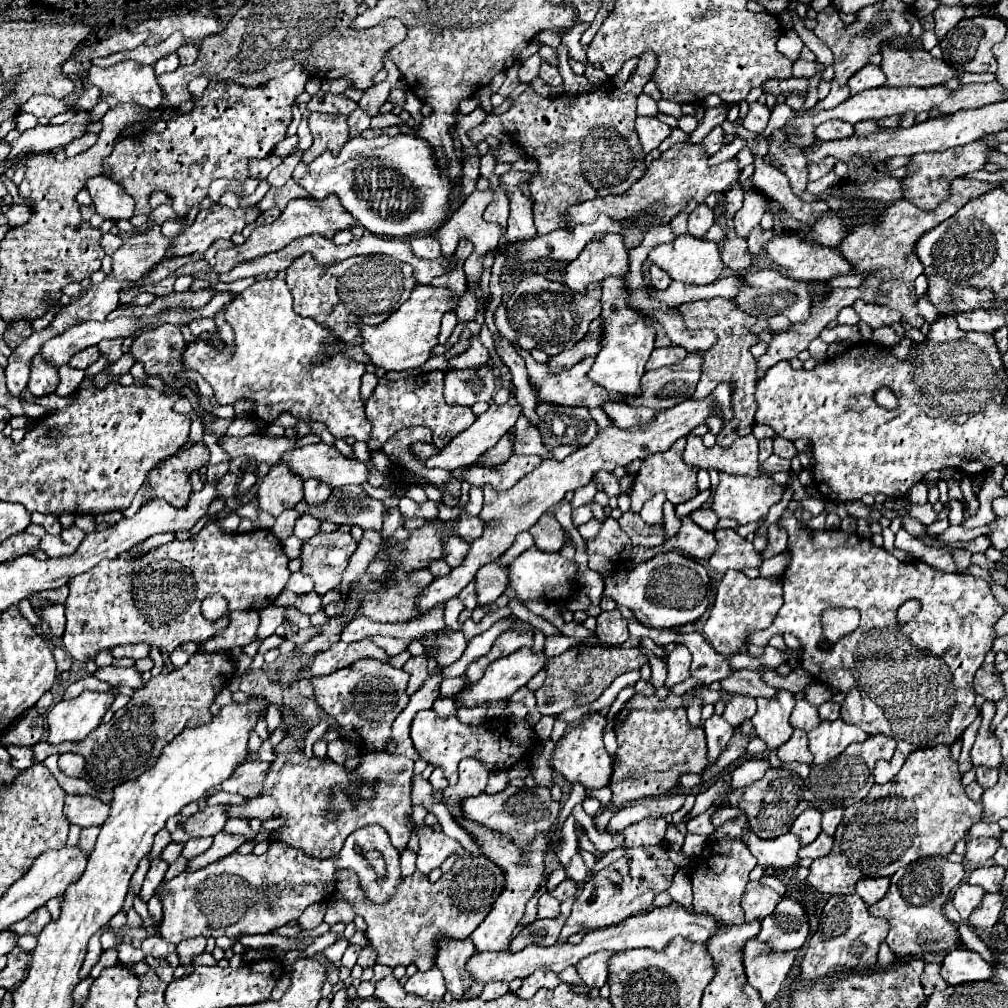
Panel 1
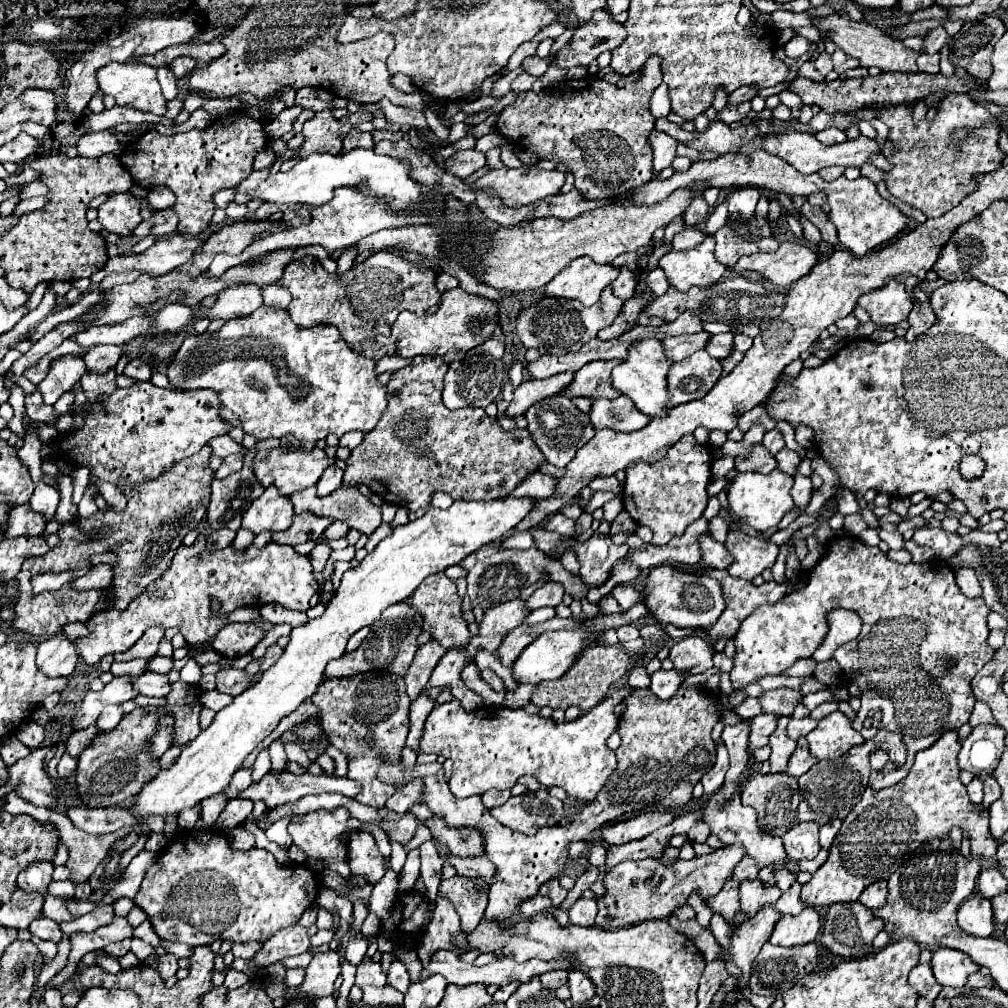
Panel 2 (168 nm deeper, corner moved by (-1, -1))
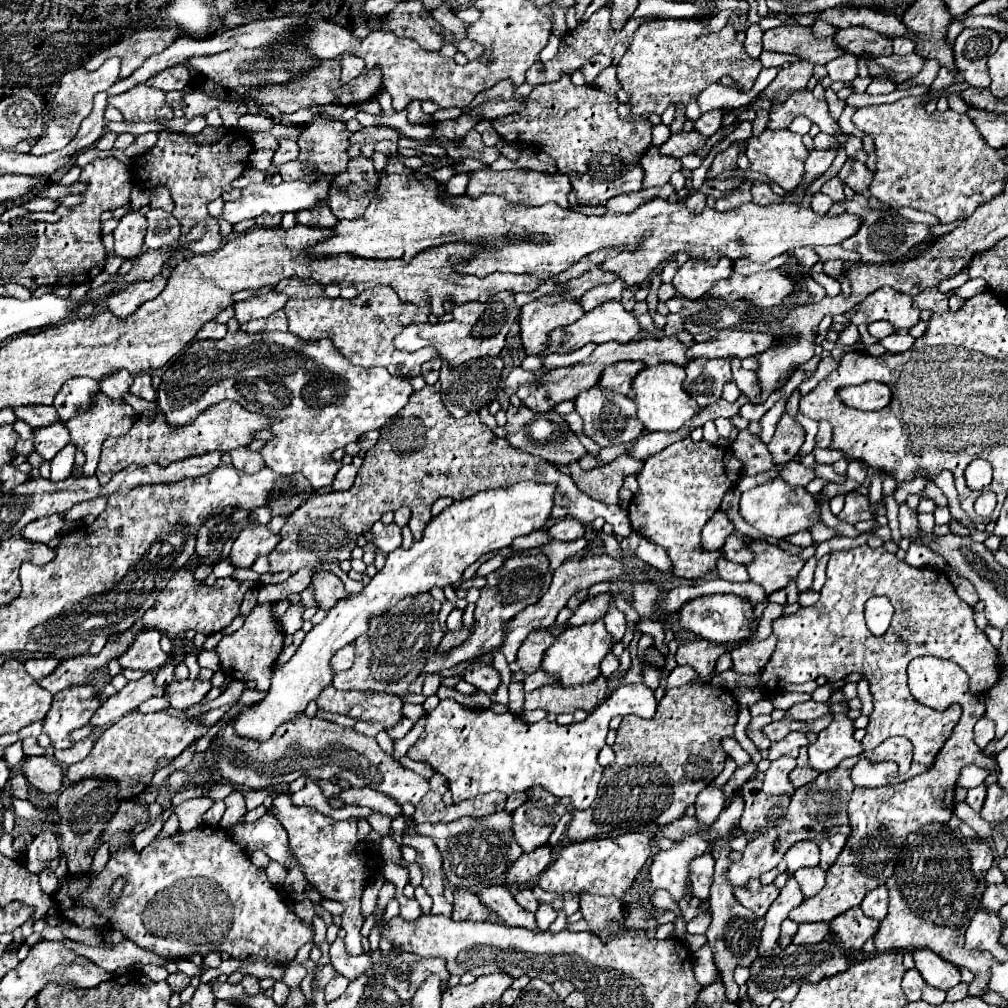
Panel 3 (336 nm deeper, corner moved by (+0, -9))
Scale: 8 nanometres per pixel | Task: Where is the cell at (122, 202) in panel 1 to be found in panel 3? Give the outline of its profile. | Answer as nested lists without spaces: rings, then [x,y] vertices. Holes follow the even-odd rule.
[[[128,212],[118,220],[114,236],[114,252],[122,256],[124,260],[132,260],[140,256],[142,244],[144,244],[144,230],[146,230],[146,218],[140,212]]]

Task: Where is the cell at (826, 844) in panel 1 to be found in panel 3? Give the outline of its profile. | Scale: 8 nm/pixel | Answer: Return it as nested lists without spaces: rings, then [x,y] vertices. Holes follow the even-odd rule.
[[[816,866],[816,868],[800,868],[798,872],[794,872],[794,878],[798,880],[798,884],[802,888],[802,894],[806,898],[810,898],[810,896],[814,896],[816,892],[822,890],[824,880],[826,880],[826,872],[820,870],[820,866]]]

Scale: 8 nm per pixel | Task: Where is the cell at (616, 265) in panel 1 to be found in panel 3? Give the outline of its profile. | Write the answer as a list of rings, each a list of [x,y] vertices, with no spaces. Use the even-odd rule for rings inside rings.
[[[546,298],[532,300],[520,310],[520,334],[526,354],[538,354],[548,346],[548,332],[558,326],[568,326],[582,318],[584,308],[580,300],[566,298],[556,304],[548,304]]]

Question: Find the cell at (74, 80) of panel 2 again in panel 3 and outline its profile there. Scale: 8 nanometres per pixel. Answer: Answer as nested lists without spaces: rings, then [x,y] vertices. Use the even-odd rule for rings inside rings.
[[[110,58],[106,60],[98,70],[90,72],[86,68],[76,68],[76,70],[70,70],[62,76],[60,80],[60,88],[58,88],[58,94],[52,103],[52,110],[49,114],[48,125],[44,134],[40,136],[40,140],[32,146],[32,154],[36,156],[42,156],[42,154],[48,154],[48,152],[54,152],[54,150],[62,150],[78,132],[80,128],[80,122],[90,114],[92,110],[92,98],[94,94],[98,94],[100,90],[106,90],[110,88],[116,80],[118,80],[118,74],[120,74],[120,58]]]

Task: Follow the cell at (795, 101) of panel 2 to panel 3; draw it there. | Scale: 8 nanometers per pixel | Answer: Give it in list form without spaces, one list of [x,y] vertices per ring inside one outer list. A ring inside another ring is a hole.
[[[798,116],[790,125],[790,131],[805,135],[809,132],[812,122],[805,116]]]

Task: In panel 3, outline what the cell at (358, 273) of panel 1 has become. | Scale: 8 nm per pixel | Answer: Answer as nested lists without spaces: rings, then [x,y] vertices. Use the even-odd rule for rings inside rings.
[[[286,278],[274,286],[278,294],[286,294],[288,302],[284,306],[284,312],[290,320],[290,332],[304,338],[304,340],[320,340],[330,338],[334,346],[352,360],[352,364],[370,368],[380,366],[386,368],[392,376],[418,376],[420,368],[426,360],[438,356],[434,347],[425,347],[417,352],[396,350],[392,340],[400,332],[404,324],[418,324],[426,322],[430,310],[418,308],[410,302],[400,302],[398,294],[388,286],[374,286],[372,290],[364,290],[352,300],[344,298],[326,298],[322,284],[318,284],[312,278],[298,280]]]

